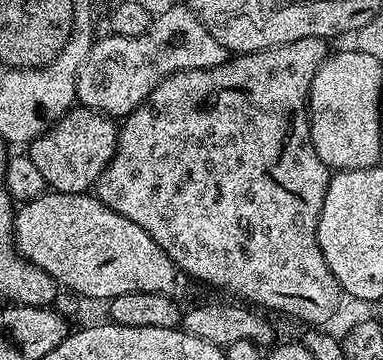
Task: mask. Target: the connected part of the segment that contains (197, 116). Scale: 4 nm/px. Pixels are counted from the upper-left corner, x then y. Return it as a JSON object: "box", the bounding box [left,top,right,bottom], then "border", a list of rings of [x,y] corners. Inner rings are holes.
{"box":[96,37,344,325],"border":[[[304,37],[304,41],[292,41],[288,45],[280,45],[267,51],[253,51],[250,55],[235,54],[227,58],[225,63],[208,67],[205,71],[178,71],[169,75],[145,103],[141,103],[131,115],[121,120],[118,150],[96,184],[96,198],[120,213],[120,217],[136,221],[136,225],[140,225],[140,229],[144,229],[144,233],[148,233],[148,237],[152,237],[152,241],[156,241],[156,245],[160,245],[160,249],[168,253],[168,257],[183,276],[191,275],[210,287],[219,287],[230,294],[227,296],[237,297],[247,304],[283,311],[284,314],[306,323],[302,325],[326,325],[337,313],[338,302],[344,299],[342,287],[336,281],[332,269],[328,269],[328,261],[324,261],[324,253],[320,253],[318,244],[318,218],[332,171],[324,165],[324,161],[320,161],[312,145],[308,114],[312,77],[316,77],[320,65],[327,57],[326,47],[328,43],[325,39]]]}

